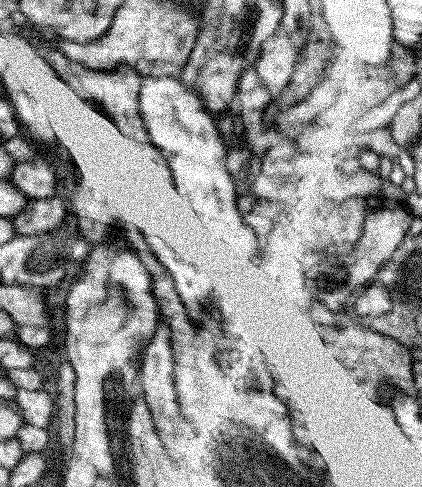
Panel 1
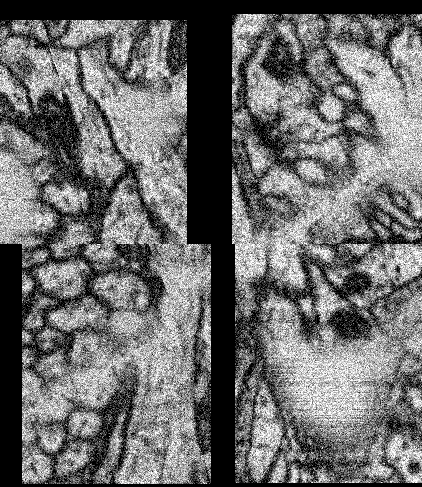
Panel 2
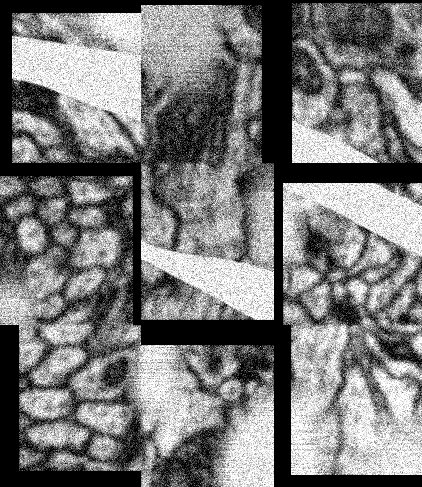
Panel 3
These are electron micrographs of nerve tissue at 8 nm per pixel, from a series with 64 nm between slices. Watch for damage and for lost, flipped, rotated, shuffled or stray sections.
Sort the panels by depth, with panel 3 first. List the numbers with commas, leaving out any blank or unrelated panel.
3, 2, 1

